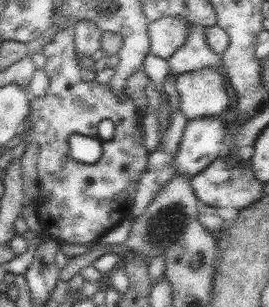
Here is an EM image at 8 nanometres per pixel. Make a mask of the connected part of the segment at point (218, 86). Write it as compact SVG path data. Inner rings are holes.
M201 68L176 75L179 107L188 120L203 115L220 115L228 108L224 72L218 68Z

